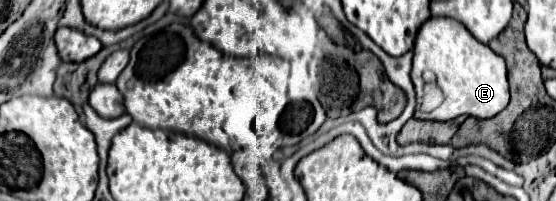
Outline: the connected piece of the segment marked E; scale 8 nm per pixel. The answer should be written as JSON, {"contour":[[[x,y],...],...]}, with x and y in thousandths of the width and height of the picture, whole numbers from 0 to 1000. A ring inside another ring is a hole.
{"contour":[[[770,90],[755,129],[745,209],[737,378],[748,438],[745,587],[755,597],[802,607],[824,577],[885,587],[888,567],[903,557],[917,507],[906,289],[885,259],[874,219],[860,209],[842,149],[835,149],[827,109],[809,90]],[[766,408],[784,408],[784,423]],[[759,428],[763,428],[761,502]]]}

